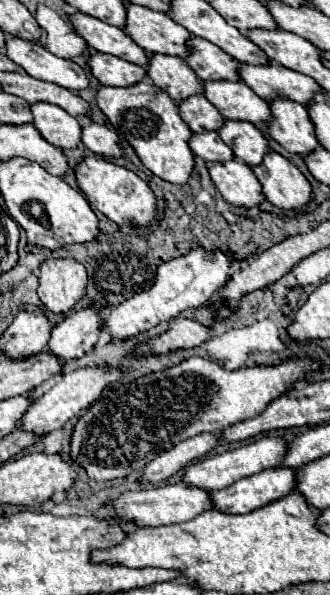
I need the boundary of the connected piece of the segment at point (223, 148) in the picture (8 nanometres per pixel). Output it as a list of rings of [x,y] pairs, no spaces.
[[[203,132],[203,134],[193,134],[189,148],[193,150],[195,156],[203,158],[205,162],[227,162],[233,160],[233,150],[219,138],[217,132]]]

